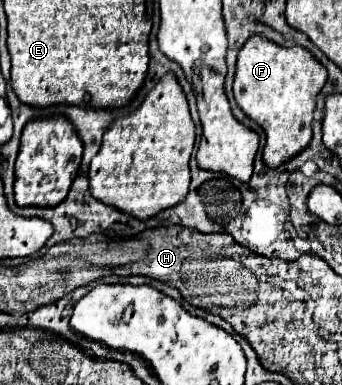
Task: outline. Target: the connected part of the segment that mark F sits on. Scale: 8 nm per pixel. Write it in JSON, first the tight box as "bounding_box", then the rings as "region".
{"bounding_box":[234,34,326,168],"region":[[[254,34],[240,48],[234,74],[234,98],[244,114],[266,132],[266,146],[262,154],[266,166],[276,168],[308,146],[312,138],[316,94],[324,82],[326,68],[302,46],[284,48],[276,46],[276,42],[266,42],[260,34]]]}

